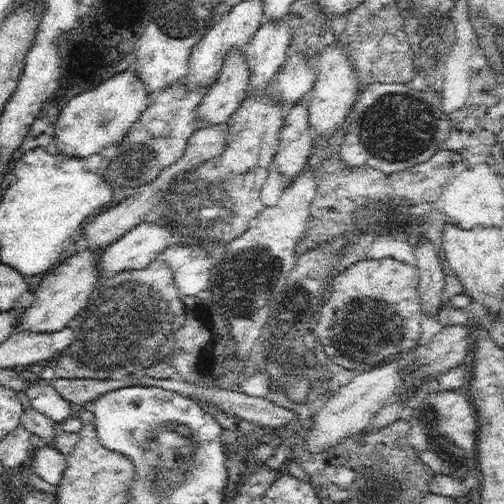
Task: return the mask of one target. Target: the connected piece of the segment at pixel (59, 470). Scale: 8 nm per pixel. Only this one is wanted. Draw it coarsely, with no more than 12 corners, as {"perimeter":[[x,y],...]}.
{"perimeter":[[53,446],[38,447],[30,461],[48,484],[62,478],[66,455]]}

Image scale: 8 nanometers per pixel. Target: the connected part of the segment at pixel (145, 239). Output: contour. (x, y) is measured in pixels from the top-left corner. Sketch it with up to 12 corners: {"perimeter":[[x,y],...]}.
{"perimeter":[[144,222],[105,247],[99,274],[142,270],[167,247],[168,224]]}

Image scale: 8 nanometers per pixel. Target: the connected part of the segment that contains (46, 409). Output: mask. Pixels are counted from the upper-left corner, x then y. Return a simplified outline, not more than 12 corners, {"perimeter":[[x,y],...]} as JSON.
{"perimeter":[[47,380],[24,392],[31,408],[59,425],[73,414],[70,402]]}

